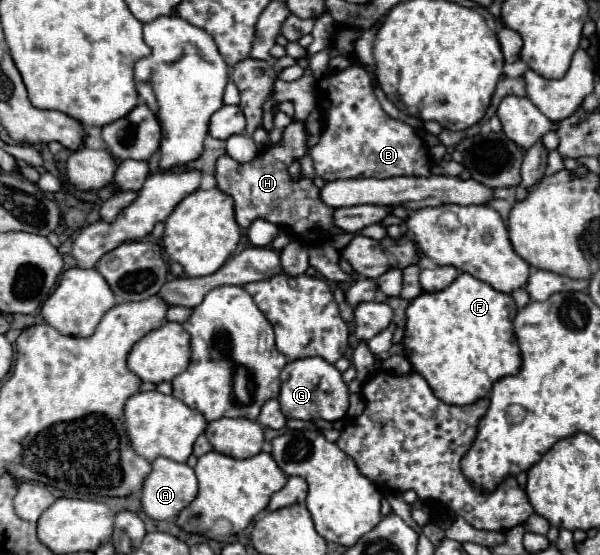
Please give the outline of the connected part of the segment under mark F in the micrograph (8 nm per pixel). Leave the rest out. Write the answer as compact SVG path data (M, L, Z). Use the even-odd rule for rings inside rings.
M459 274L457 280L445 290L427 294L423 292L411 300L407 308L407 328L405 328L405 356L413 364L427 384L433 388L435 396L445 404L465 406L485 398L493 384L505 376L513 376L521 370L521 350L513 336L513 318L517 316L517 306L511 294L497 292L483 280L471 274Z

